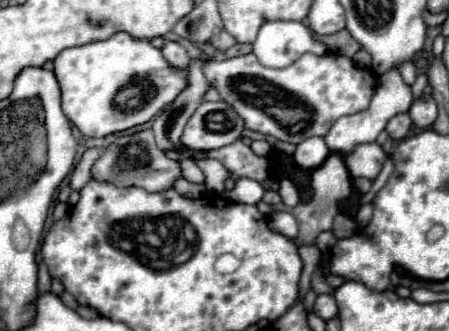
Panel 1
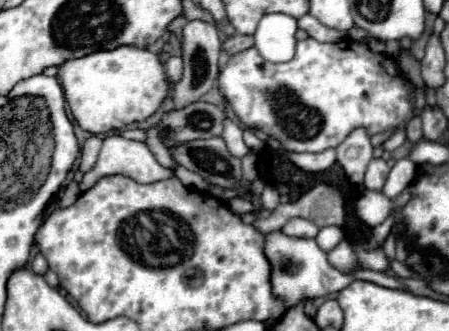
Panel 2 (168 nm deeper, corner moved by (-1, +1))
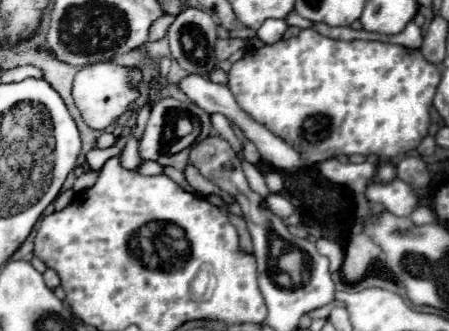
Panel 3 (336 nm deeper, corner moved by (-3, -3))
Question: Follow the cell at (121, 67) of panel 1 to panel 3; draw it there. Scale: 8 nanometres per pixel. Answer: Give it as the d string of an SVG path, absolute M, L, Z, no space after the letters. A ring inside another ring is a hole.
M97 62L91 66L85 66L77 72L73 82L73 98L77 108L81 110L85 122L93 130L105 130L109 124L115 124L121 114L127 112L129 104L137 98L137 90L131 88L131 84L141 82L141 72L135 68L123 68L113 62Z

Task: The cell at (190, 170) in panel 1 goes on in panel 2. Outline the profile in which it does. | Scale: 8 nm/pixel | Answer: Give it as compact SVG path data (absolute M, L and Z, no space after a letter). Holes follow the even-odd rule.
M155 128L147 130L147 146L149 146L149 150L155 154L155 158L157 158L157 162L159 162L161 166L165 166L165 168L175 168L175 166L177 166L175 160L171 158L171 154L169 154L169 150L159 142Z

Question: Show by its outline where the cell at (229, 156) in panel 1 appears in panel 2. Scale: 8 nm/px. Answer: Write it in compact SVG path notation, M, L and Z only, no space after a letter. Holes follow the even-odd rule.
M227 120L227 150L237 158L243 158L245 154L249 154L249 148L243 142L243 130L231 120Z

